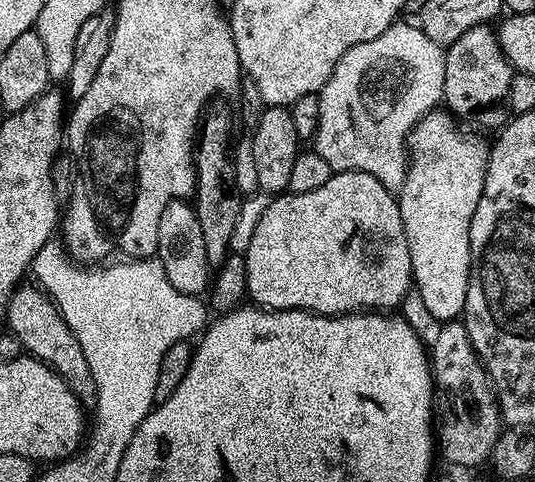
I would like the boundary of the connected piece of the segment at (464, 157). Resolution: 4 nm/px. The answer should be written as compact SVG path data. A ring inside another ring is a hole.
M432 111L413 127L409 138L407 178L397 200L405 239L409 243L413 289L419 292L423 309L435 320L446 323L462 314L471 274L469 231L473 211L485 187L488 142L467 137L458 129L450 112Z

